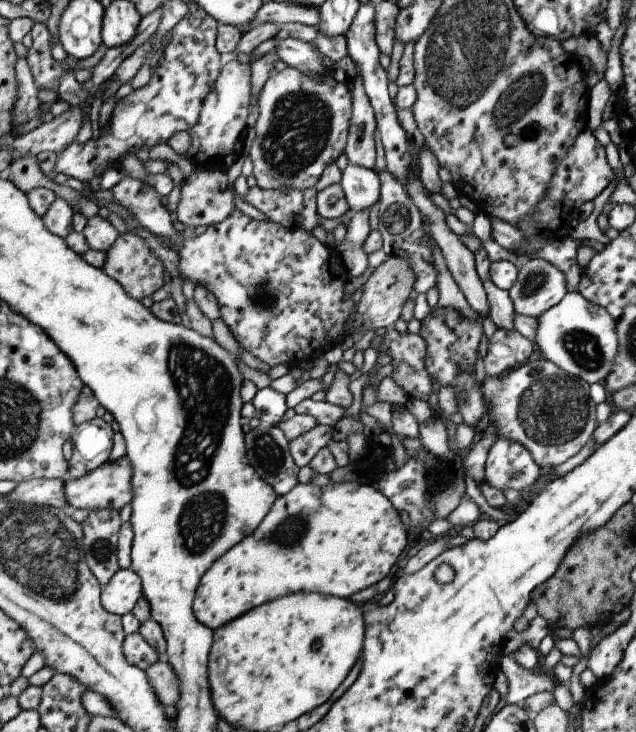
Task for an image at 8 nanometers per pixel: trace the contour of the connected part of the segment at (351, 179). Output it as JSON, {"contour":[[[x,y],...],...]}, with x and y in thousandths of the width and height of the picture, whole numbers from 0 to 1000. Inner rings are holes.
{"contour":[[[547,224],[536,235],[533,254],[552,290],[579,287],[597,269],[597,249],[588,231]]]}

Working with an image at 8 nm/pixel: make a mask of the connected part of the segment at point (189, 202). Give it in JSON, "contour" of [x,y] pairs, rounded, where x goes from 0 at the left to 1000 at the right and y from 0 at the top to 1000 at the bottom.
{"contour":[[[344,230],[303,232],[283,255],[283,270],[275,295],[291,310],[300,309],[300,311],[308,313],[311,309],[335,309],[368,288],[366,266],[366,261],[357,251],[354,234],[344,232]]]}

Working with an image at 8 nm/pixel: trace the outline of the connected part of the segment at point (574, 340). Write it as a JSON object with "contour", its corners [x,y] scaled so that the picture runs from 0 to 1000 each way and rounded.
{"contour":[[[890,399],[876,415],[841,437],[844,485],[926,525],[948,522],[959,510],[972,471],[964,436],[950,421],[920,410],[909,399]]]}

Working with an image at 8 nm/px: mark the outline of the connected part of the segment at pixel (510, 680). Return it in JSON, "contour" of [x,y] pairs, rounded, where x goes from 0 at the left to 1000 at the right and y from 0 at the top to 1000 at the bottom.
{"contour":[[[789,893],[783,908],[794,922],[800,943],[794,951],[794,959],[818,963],[829,951],[854,943],[868,945],[871,933],[855,919],[832,918],[822,915],[803,895]]]}

